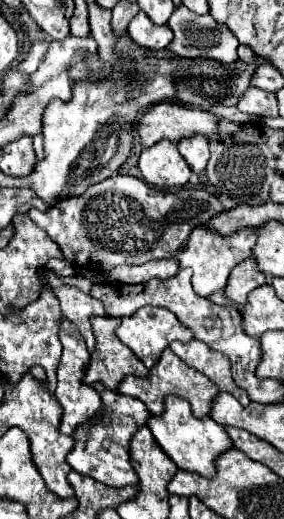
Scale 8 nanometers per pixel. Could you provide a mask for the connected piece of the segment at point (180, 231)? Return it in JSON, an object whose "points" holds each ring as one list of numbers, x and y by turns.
{"points":[[119,174,89,186,81,196,57,202,49,212,33,208,29,218,59,244,65,260,75,266,95,264,109,272,121,264,173,258,189,238,189,230,207,224,221,210,223,204,205,190,153,190,141,178]]}

